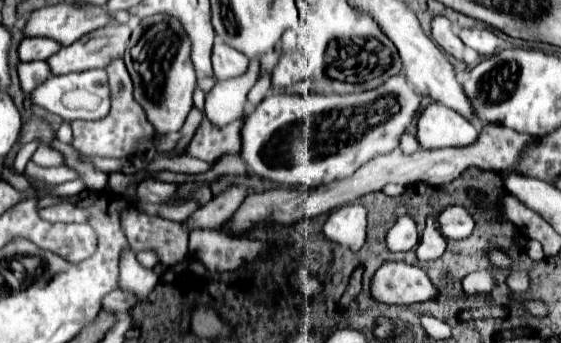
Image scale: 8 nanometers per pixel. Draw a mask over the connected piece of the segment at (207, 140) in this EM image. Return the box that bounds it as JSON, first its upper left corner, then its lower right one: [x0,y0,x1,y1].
[189,119,241,163]

